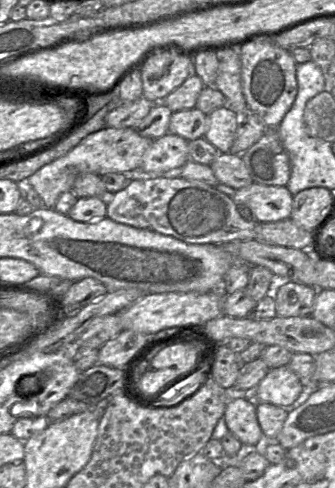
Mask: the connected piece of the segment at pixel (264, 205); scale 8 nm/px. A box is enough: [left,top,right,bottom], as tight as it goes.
[233,185,294,223]

